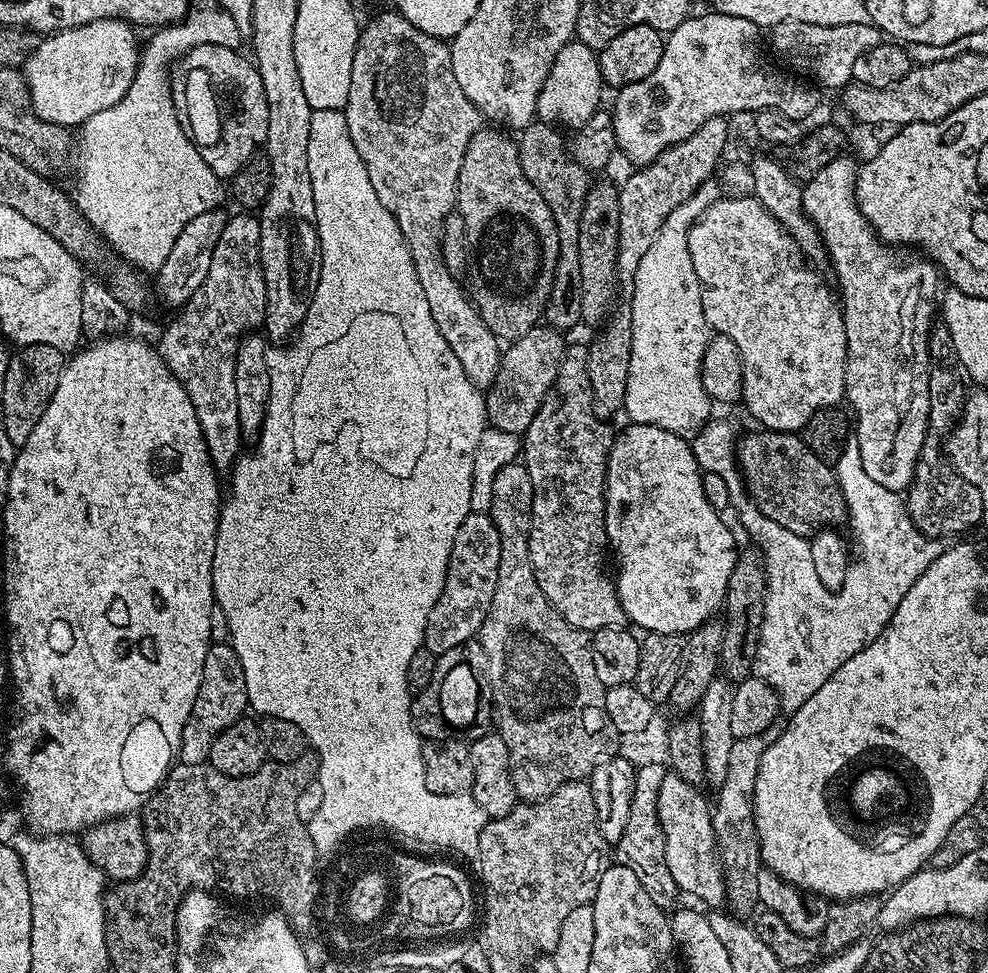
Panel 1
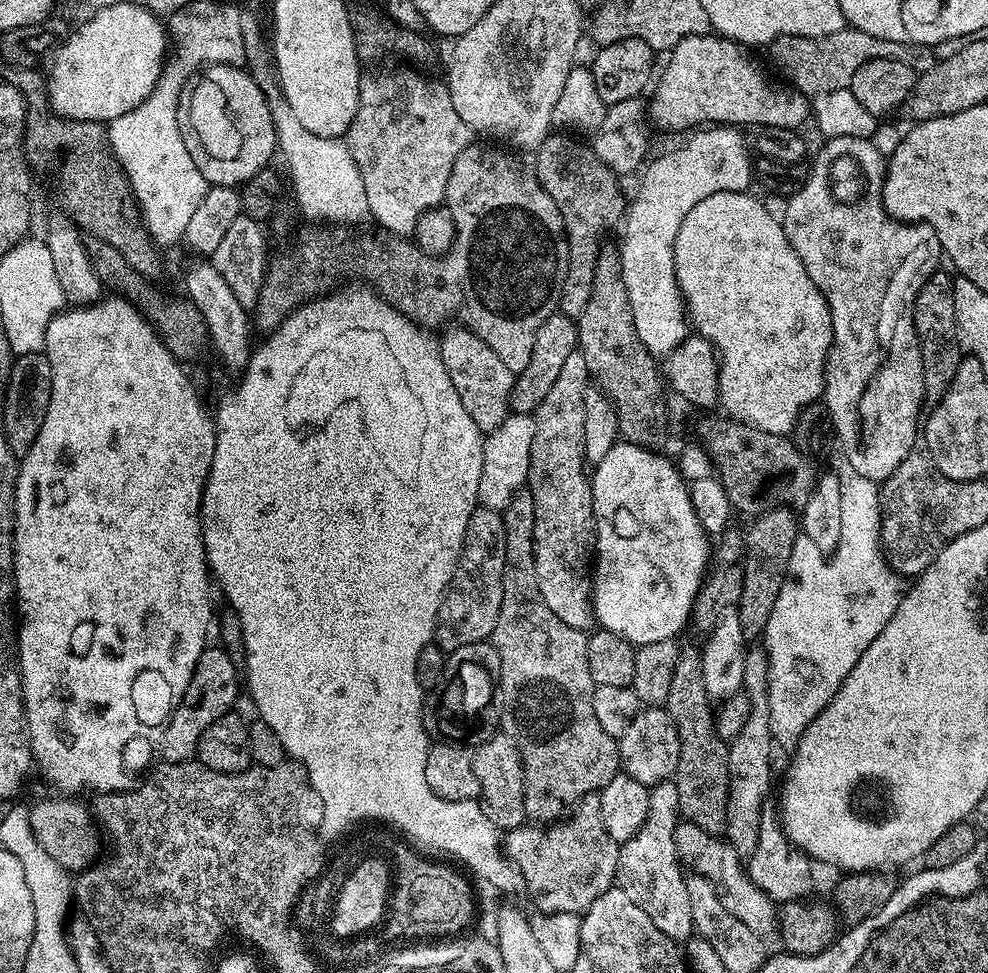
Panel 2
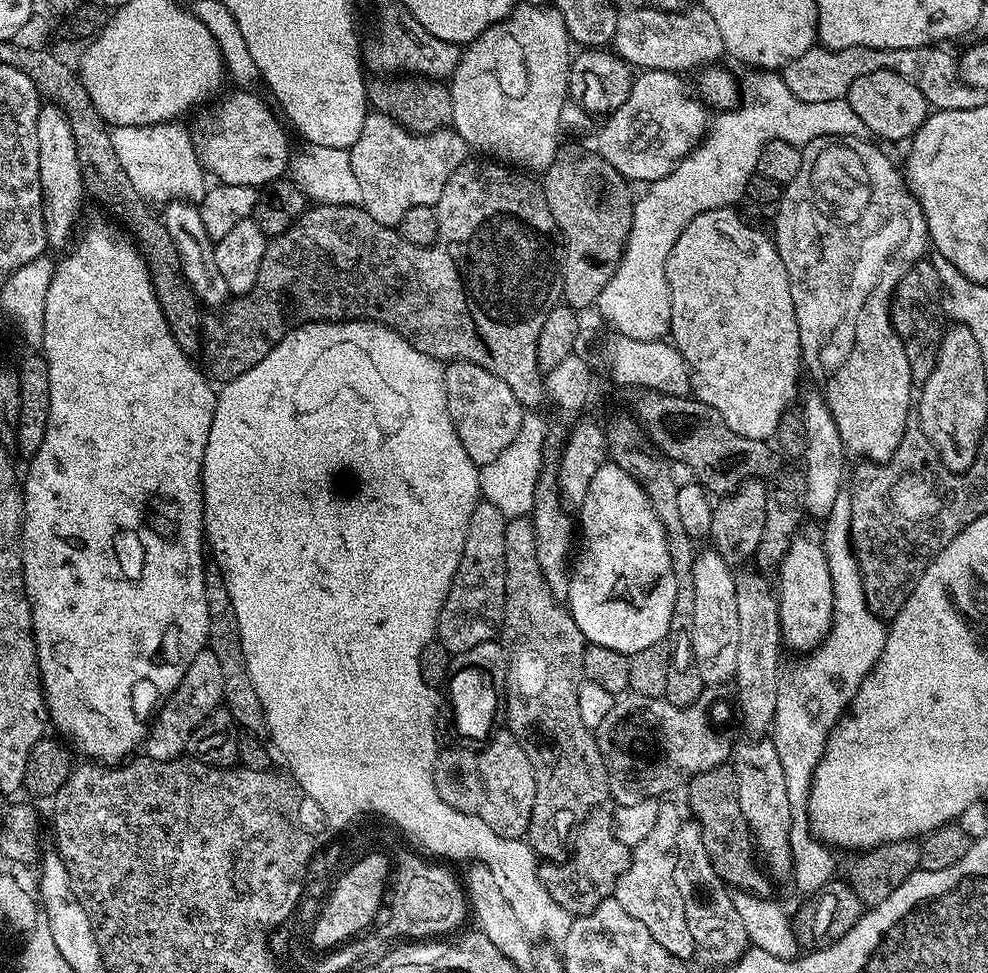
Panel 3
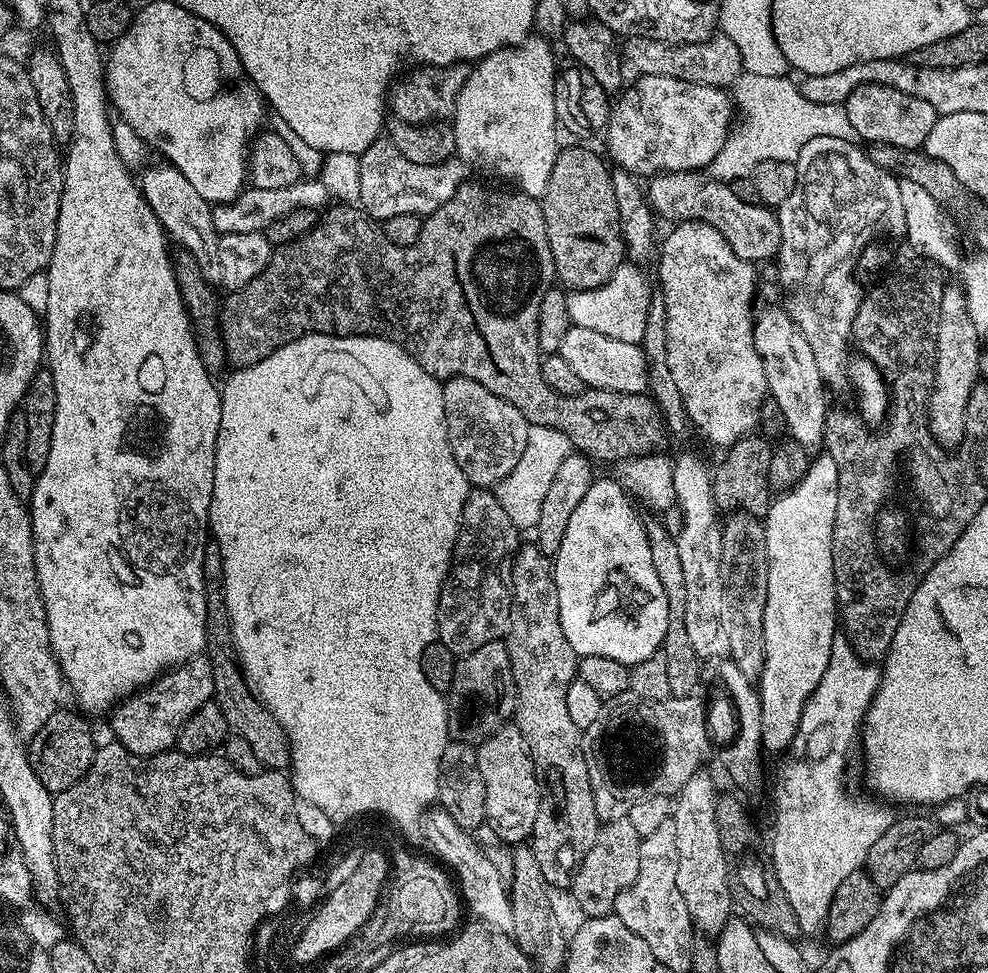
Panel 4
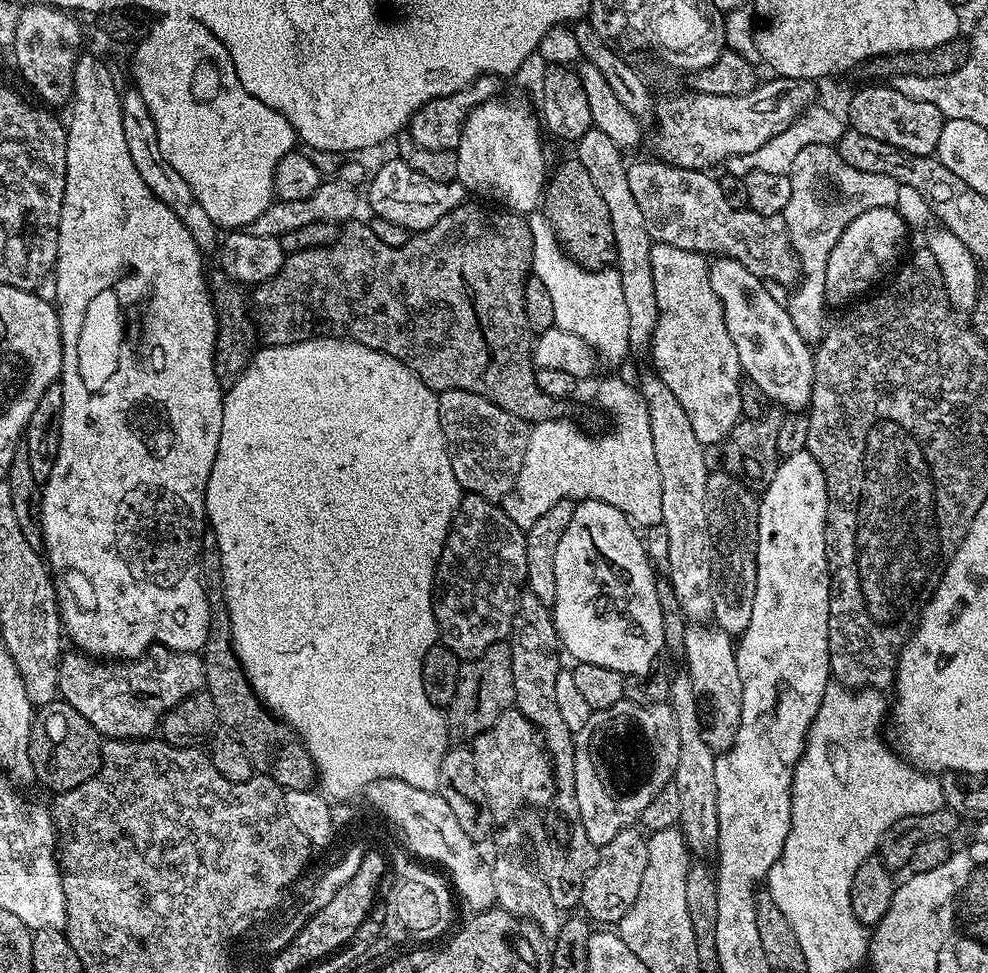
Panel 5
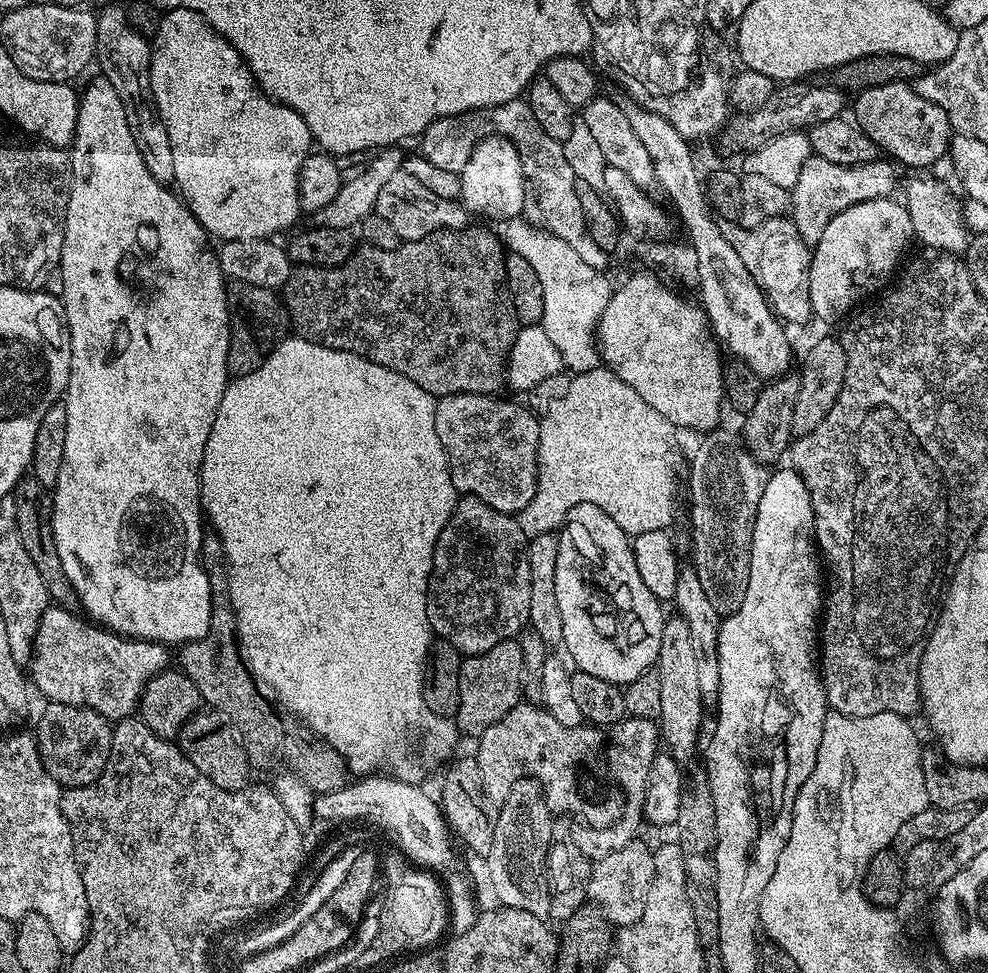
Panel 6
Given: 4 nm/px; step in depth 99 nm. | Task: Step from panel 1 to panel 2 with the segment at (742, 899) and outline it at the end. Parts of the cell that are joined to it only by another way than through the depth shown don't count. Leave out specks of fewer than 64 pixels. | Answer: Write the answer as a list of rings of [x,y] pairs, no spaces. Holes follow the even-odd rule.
[[[760,690],[754,692],[754,707],[749,708],[746,722],[742,722],[742,730],[738,730],[738,738],[728,744],[730,786],[723,833],[736,855],[741,858],[747,858],[754,846],[758,846],[760,815],[766,810],[764,798],[768,794],[768,778],[772,772],[772,748],[774,749],[774,737],[770,730],[768,692]]]

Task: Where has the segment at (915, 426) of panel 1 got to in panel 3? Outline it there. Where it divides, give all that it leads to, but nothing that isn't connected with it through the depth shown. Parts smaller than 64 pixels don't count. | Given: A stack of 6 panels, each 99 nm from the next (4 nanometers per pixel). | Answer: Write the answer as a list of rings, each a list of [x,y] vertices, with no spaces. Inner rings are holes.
[[[828,136],[820,137],[803,149],[802,170],[783,189],[780,203],[775,209],[776,232],[774,239],[776,249],[782,258],[782,264],[786,266],[786,272],[790,278],[790,298],[794,298],[796,307],[796,321],[800,330],[800,351],[802,353],[802,364],[808,372],[817,380],[819,391],[825,402],[828,403],[830,414],[837,423],[841,440],[845,449],[852,452],[856,458],[863,458],[868,462],[888,462],[901,451],[904,440],[904,431],[908,428],[908,411],[914,408],[914,381],[910,370],[910,358],[904,349],[904,343],[896,333],[892,325],[892,301],[896,295],[896,288],[902,282],[902,278],[914,265],[925,259],[924,251],[930,248],[930,233],[928,230],[928,219],[925,218],[920,204],[908,191],[907,183],[902,175],[901,169],[890,164],[871,139],[860,139],[858,137]]]

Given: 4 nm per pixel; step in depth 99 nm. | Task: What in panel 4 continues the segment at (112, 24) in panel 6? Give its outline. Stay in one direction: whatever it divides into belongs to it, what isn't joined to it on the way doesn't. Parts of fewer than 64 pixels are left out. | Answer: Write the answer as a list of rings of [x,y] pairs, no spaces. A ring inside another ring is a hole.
[[[166,162],[159,163],[152,165],[149,163],[143,169],[145,172],[139,173],[140,190],[143,192],[150,210],[154,210],[154,214],[160,219],[165,233],[179,247],[190,250],[190,254],[194,254],[194,262],[198,262],[198,270],[202,274],[202,278],[206,278],[206,282],[210,285],[219,285],[222,278],[222,269],[218,263],[218,242],[221,233],[217,232],[214,226],[213,205],[208,204],[206,198],[202,198],[202,194],[198,194],[198,190],[194,190],[194,186],[190,186],[190,182],[186,182],[186,178],[182,178],[178,169]]]

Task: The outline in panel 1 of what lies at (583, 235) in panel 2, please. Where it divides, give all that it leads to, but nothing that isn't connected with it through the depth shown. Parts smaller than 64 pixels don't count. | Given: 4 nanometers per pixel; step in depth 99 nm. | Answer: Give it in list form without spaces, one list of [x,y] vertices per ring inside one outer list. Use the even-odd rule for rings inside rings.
[[[533,122],[519,133],[520,161],[522,174],[546,198],[550,214],[554,214],[554,226],[558,226],[558,262],[554,270],[554,282],[550,286],[548,305],[544,307],[543,323],[557,330],[572,328],[581,323],[580,319],[580,267],[578,266],[578,230],[582,222],[584,199],[590,187],[589,169],[572,159],[566,140],[550,124]]]

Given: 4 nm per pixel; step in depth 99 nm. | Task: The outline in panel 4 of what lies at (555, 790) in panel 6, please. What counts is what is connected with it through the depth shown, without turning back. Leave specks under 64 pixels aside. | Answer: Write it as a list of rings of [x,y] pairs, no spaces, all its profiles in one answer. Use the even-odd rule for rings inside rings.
[[[509,722],[492,736],[487,736],[476,748],[478,770],[482,774],[482,782],[486,782],[486,828],[489,828],[500,840],[511,846],[520,846],[531,837],[534,822],[538,818],[542,789],[536,775],[536,767],[532,755],[528,753],[526,742],[517,730],[515,723]]]

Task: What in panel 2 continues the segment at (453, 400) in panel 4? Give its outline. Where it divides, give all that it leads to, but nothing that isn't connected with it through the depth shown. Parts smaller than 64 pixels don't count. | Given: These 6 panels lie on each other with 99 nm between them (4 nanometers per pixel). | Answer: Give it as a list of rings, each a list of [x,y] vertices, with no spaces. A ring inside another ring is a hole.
[[[452,326],[448,330],[438,340],[446,374],[450,374],[450,382],[454,382],[454,390],[458,390],[462,406],[466,406],[466,414],[470,414],[481,433],[493,432],[510,415],[508,399],[512,393],[514,374],[503,364],[502,358],[498,358],[498,354],[494,354],[494,350],[490,350],[490,346],[486,346],[486,342],[470,329]]]

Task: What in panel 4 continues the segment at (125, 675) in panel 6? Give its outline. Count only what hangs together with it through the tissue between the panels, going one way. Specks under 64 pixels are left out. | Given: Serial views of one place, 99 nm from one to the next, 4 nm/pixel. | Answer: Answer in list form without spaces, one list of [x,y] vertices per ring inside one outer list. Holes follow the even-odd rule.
[[[207,655],[194,656],[116,705],[111,713],[115,743],[139,756],[153,756],[175,749],[184,723],[215,694],[212,663]]]

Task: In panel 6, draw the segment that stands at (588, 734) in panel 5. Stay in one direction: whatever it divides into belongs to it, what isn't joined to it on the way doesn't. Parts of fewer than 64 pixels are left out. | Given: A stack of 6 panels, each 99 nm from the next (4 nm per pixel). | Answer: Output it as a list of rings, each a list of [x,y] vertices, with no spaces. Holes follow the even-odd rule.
[[[626,716],[620,720],[619,723],[611,727],[610,736],[606,742],[606,750],[608,746],[608,772],[613,784],[618,788],[620,795],[618,808],[614,811],[610,810],[611,797],[605,797],[604,806],[606,810],[600,810],[599,808],[590,806],[585,803],[582,806],[582,816],[575,817],[580,826],[578,826],[578,832],[570,834],[571,841],[578,846],[578,850],[582,854],[591,860],[597,860],[602,857],[609,856],[614,850],[620,850],[625,844],[631,843],[637,836],[635,836],[640,824],[643,821],[645,798],[645,786],[649,778],[649,772],[652,769],[654,758],[659,755],[660,748],[660,735],[659,725],[648,719],[634,719]]]

